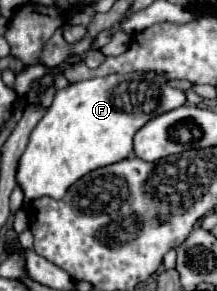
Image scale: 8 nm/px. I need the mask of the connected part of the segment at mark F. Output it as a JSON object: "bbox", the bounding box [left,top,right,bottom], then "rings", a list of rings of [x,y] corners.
{"bbox":[17,72,185,204],"rings":[[[131,72],[131,74],[109,74],[103,78],[89,78],[81,80],[77,84],[71,84],[63,90],[55,92],[53,104],[47,108],[45,116],[39,120],[39,124],[33,128],[29,136],[29,144],[19,158],[17,168],[17,184],[23,190],[23,202],[29,204],[31,200],[37,200],[41,196],[51,198],[63,198],[67,188],[75,184],[81,176],[87,172],[93,172],[101,166],[115,164],[123,158],[127,158],[133,150],[133,136],[135,132],[145,126],[151,118],[169,112],[173,108],[179,108],[185,104],[185,92],[177,90],[173,86],[167,86],[167,80],[159,74],[149,72]]]}

